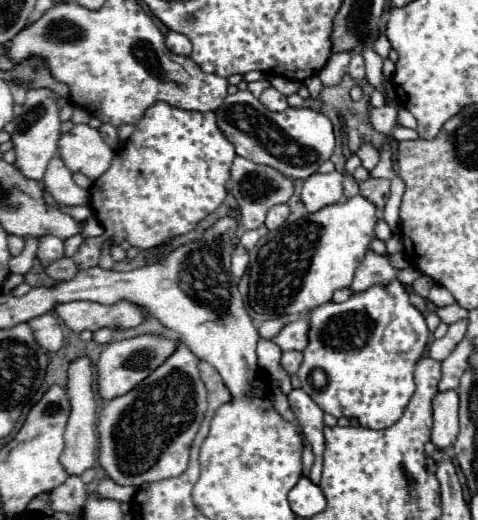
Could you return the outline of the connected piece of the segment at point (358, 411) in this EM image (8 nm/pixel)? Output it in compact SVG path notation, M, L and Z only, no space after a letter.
M393 280L387 286L373 286L365 292L351 294L349 300L341 304L321 304L311 310L309 326L309 346L303 352L305 360L297 372L301 388L323 412L329 412L335 418L357 418L361 426L373 430L393 426L401 418L415 392L413 370L415 362L425 350L429 336L425 318L417 308L409 304L409 294L405 292L403 284L399 280Z

